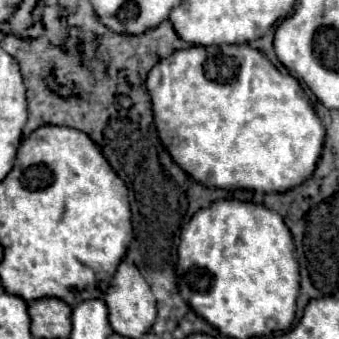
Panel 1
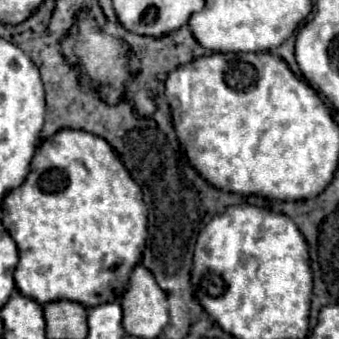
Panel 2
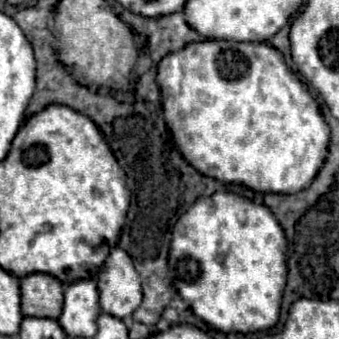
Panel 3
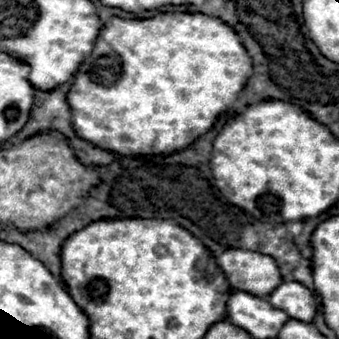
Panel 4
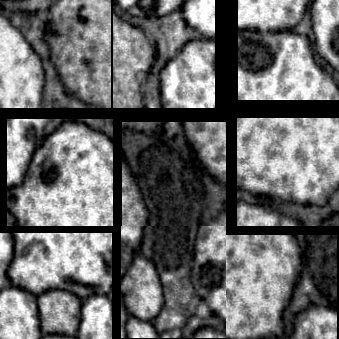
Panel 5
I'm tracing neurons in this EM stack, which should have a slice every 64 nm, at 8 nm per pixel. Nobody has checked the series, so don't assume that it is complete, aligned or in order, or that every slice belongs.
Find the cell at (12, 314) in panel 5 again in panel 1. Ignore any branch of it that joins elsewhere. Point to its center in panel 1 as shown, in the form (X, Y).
(9, 320)

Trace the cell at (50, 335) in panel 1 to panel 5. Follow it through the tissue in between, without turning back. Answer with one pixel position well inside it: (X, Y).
(60, 314)

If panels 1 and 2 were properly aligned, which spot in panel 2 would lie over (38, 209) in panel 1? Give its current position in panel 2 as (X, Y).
(55, 214)

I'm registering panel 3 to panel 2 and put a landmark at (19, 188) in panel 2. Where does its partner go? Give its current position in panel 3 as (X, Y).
(4, 162)

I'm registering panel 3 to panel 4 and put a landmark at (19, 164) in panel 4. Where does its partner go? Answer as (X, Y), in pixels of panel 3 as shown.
(109, 27)

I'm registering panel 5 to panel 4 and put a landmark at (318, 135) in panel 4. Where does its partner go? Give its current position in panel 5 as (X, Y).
(284, 297)

